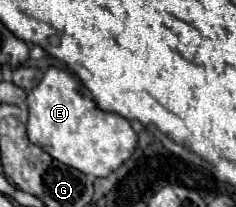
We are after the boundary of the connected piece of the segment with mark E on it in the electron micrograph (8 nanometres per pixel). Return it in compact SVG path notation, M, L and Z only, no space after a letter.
M50 67L42 81L28 93L28 139L40 145L56 161L92 177L108 177L136 149L138 135L128 119L100 111L94 101L74 89L74 77Z

